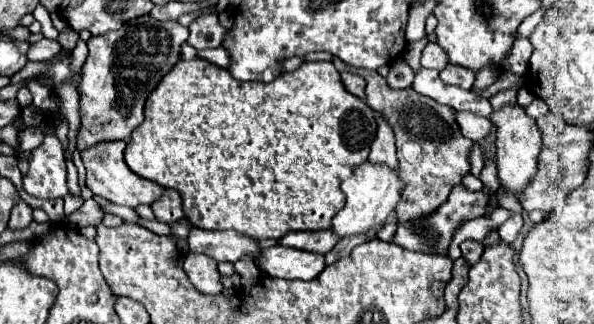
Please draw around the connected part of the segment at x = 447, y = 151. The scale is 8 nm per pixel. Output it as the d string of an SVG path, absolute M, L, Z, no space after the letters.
M333 58L333 64L337 70L349 70L365 78L367 82L367 104L381 112L387 122L395 130L397 140L397 158L399 158L399 178L405 182L405 190L401 192L401 202L397 204L397 218L407 222L421 216L431 214L433 210L443 204L451 192L453 186L461 184L461 178L469 174L469 148L471 140L463 138L459 132L459 126L455 122L455 116L449 106L437 104L427 96L421 96L413 92L413 88L393 90L387 86L385 78L381 78L377 72L371 70L357 70L349 68L339 62L339 58Z

